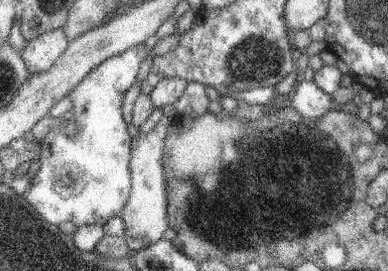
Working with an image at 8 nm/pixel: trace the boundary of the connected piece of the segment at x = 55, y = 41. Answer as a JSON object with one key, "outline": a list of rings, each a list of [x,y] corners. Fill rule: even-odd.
{"outline":[[[54,29],[28,41],[21,55],[29,71],[35,75],[53,68],[59,57],[66,53],[69,45],[70,37],[67,37],[65,29]]]}

